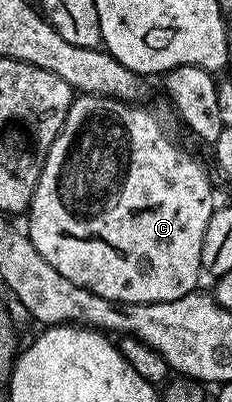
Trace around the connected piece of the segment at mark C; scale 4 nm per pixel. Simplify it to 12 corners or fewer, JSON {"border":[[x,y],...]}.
{"border":[[79,94],[28,208],[96,297],[199,286],[210,175],[138,103]]}

